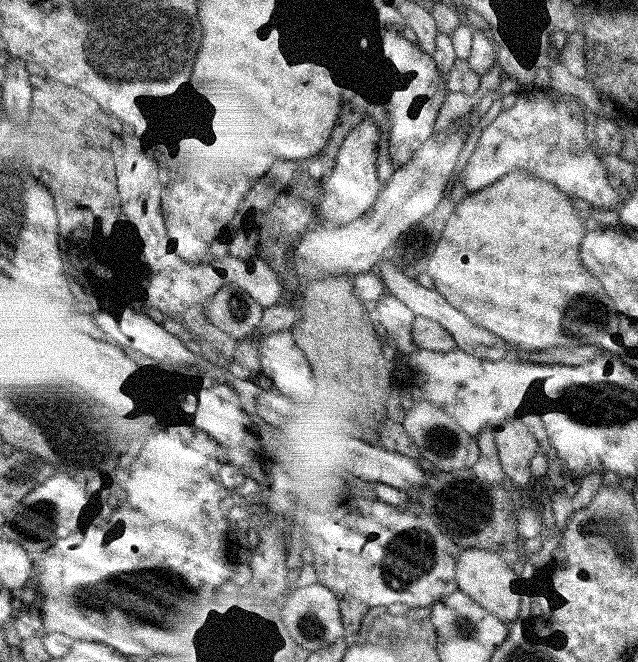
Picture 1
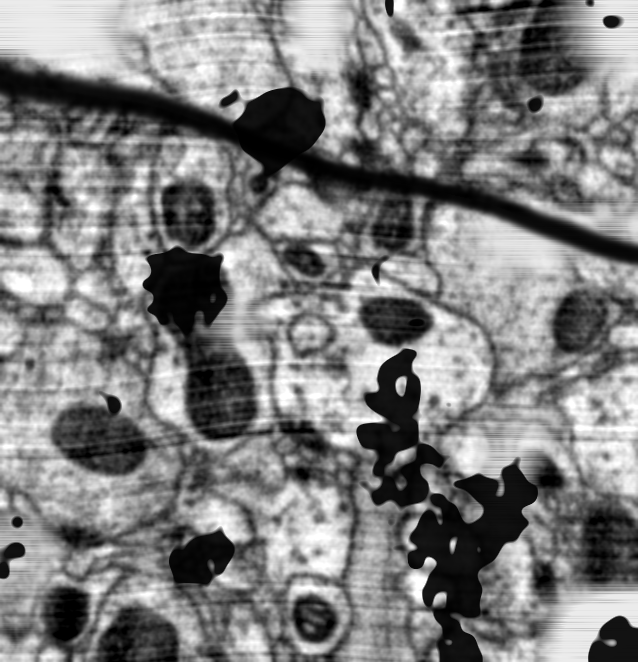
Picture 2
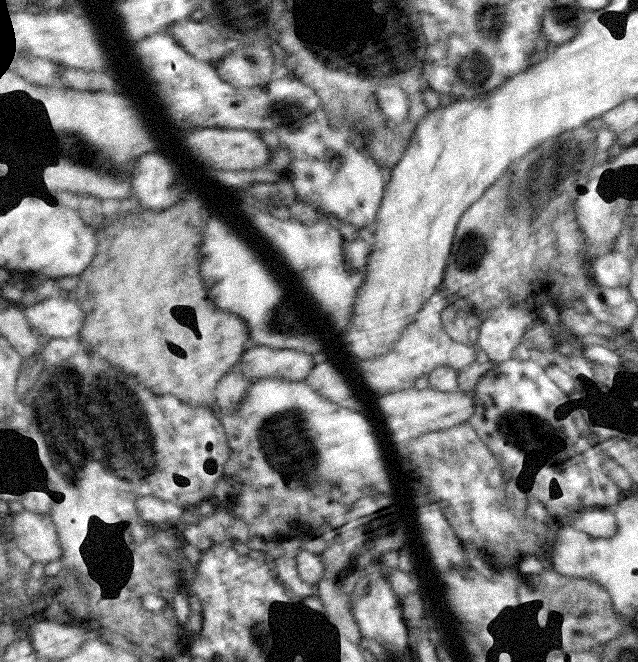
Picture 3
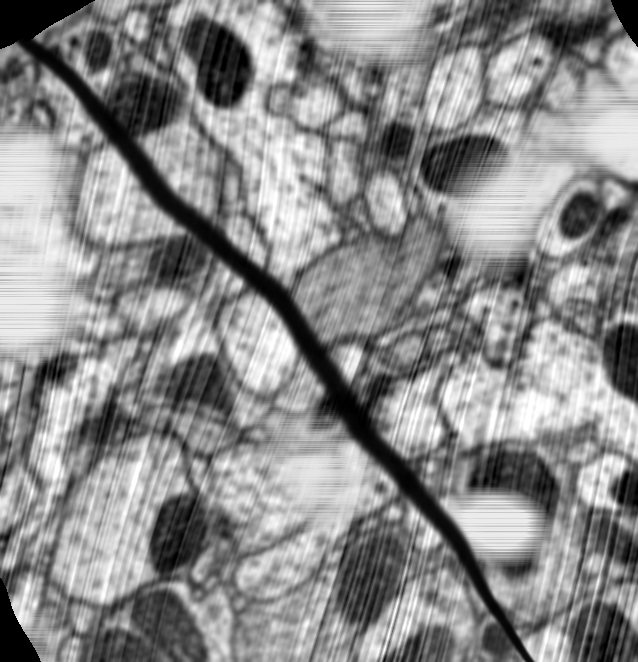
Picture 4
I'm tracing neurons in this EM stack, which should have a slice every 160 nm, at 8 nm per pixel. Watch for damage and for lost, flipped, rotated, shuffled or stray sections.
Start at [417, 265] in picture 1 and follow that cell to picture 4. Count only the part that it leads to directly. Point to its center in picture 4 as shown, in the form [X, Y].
[177, 261]

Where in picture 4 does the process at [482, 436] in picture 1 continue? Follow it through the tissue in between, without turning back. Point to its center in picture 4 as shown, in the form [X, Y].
[354, 126]

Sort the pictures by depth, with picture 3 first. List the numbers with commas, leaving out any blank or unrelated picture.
3, 2, 4, 1

